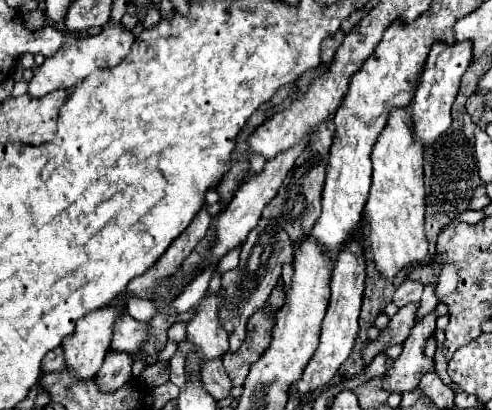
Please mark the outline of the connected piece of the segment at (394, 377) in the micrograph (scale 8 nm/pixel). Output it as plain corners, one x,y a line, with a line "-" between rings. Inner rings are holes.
432,310
430,314
426,314
422,320
418,320
412,326
410,336
402,344
402,354
394,360
394,368
390,370
390,374
386,378
386,390
398,392
398,394
408,392
418,386
418,382
424,374
436,372
434,360
426,358
426,354
424,354
424,346
426,346
428,338
434,336
436,318
438,316

